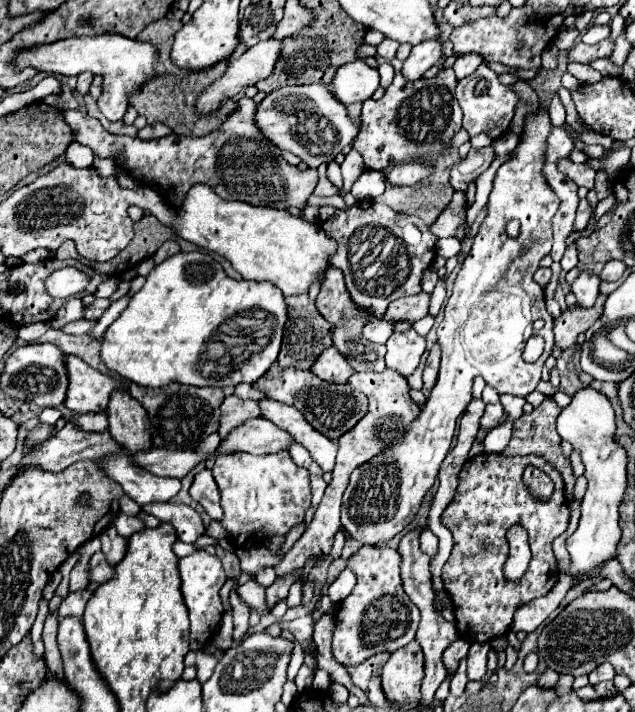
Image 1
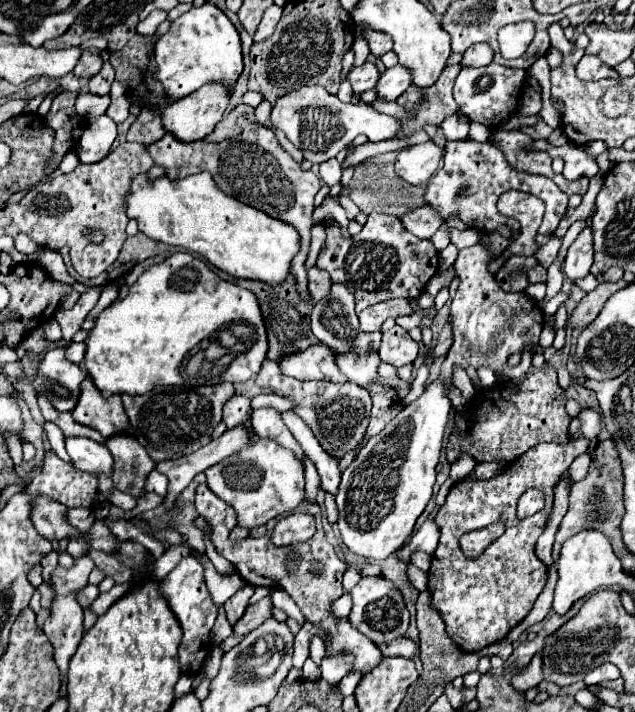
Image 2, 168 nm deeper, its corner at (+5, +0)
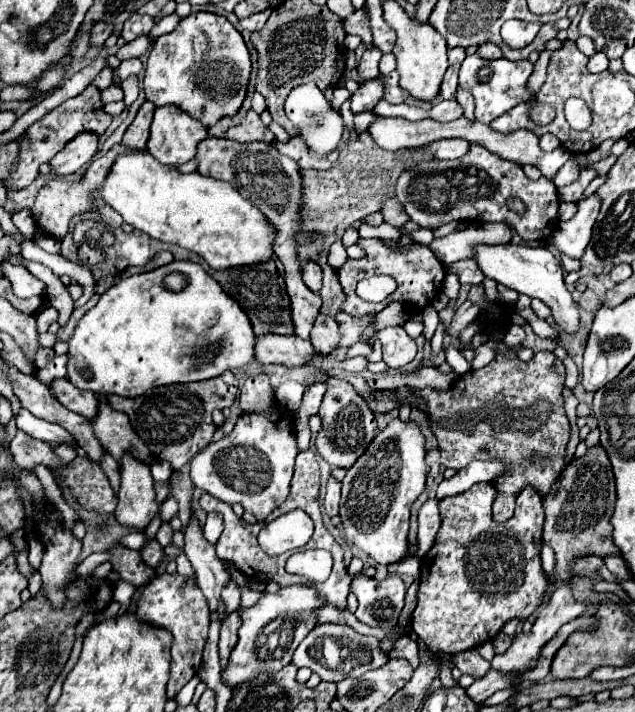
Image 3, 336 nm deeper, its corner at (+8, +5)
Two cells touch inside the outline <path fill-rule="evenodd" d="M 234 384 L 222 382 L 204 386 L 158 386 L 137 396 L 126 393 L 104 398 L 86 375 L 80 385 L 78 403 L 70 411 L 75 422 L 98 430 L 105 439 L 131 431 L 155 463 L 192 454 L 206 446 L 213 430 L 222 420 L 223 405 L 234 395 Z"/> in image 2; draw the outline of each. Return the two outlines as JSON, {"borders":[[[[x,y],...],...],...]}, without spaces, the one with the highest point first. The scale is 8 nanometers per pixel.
{"borders":[[[[88,375],[80,385],[78,403],[70,413],[75,422],[98,430],[105,439],[130,431],[122,395],[114,394],[104,398]]],[[[222,382],[204,386],[158,386],[137,396],[122,394],[130,431],[155,463],[192,454],[206,446],[222,420],[223,405],[234,395],[234,384]]]]}

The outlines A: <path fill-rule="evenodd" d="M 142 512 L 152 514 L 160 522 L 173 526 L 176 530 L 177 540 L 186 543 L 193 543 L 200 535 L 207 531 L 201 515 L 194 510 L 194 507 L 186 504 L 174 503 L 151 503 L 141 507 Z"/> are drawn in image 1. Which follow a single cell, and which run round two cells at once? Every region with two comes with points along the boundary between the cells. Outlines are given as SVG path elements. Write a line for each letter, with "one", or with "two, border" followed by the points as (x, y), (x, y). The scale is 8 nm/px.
A: one

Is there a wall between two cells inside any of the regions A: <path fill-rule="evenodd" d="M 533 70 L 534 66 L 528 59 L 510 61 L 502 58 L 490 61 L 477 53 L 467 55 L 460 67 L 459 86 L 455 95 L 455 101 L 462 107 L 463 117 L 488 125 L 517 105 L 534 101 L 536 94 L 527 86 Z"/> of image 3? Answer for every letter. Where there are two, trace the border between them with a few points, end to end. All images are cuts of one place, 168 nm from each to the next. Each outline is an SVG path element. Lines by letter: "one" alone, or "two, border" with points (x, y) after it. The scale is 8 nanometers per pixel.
A: two, border (459, 86), (466, 89), (473, 98), (473, 116), (475, 119)

